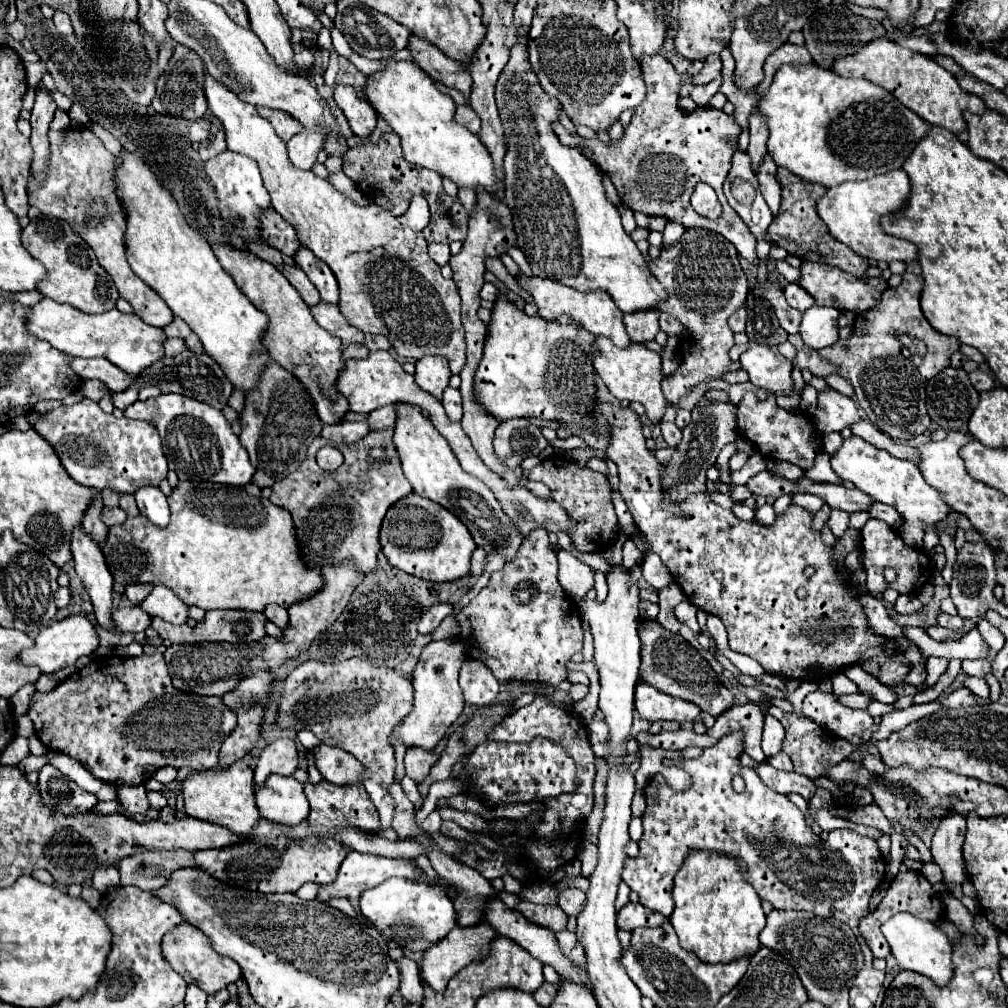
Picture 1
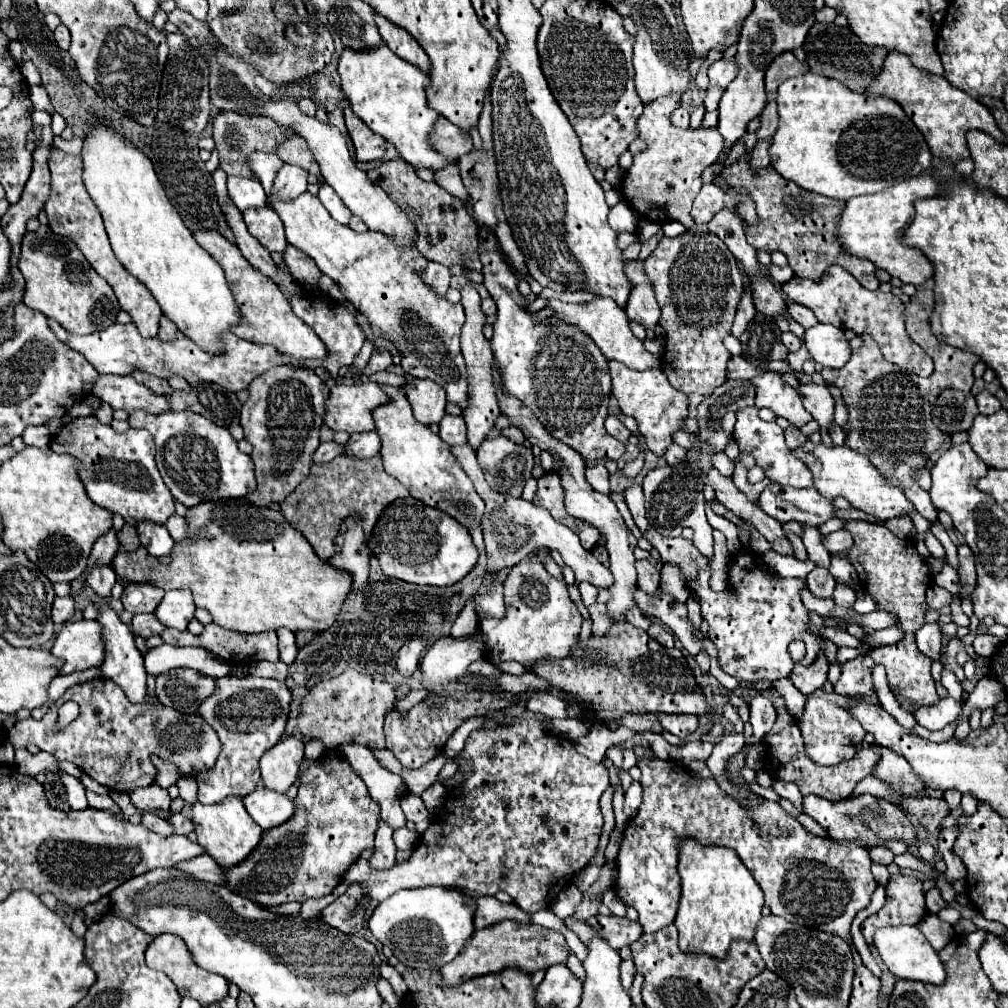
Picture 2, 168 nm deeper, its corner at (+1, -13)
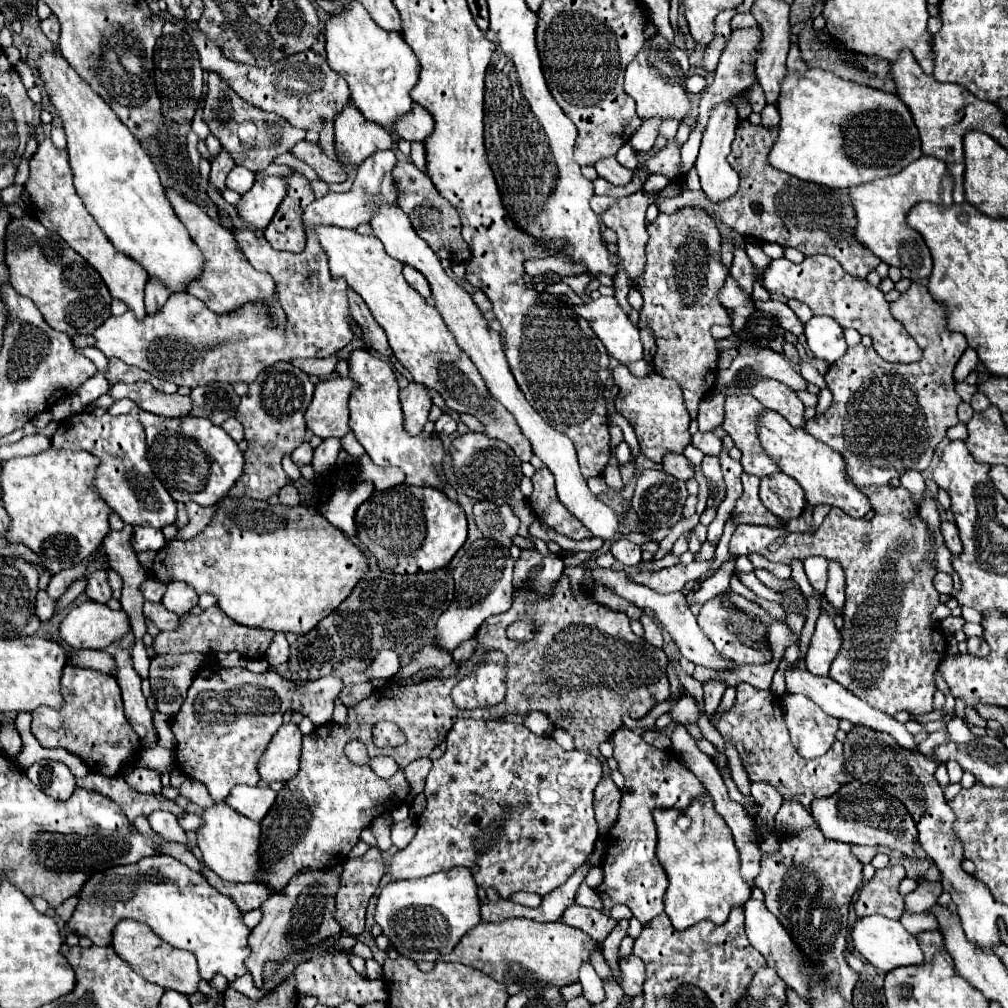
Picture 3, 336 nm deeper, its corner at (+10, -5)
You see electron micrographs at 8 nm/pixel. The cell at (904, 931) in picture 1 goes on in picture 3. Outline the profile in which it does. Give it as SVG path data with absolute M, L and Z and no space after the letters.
M870 915L870 917L858 917L852 925L852 945L854 949L874 967L888 973L902 965L920 965L924 961L922 951L918 947L918 941L912 933L908 933L900 921L892 921L888 917Z

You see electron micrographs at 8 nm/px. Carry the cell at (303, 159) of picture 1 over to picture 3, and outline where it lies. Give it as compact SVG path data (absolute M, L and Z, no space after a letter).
M266 177L242 195L236 205L238 217L250 227L264 231L272 221L280 201L286 195L286 183L282 177Z

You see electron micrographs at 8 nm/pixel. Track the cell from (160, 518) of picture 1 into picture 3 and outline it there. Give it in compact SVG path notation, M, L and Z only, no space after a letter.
M134 527L132 535L132 549L136 553L140 551L158 551L164 545L164 535L160 529L152 527Z

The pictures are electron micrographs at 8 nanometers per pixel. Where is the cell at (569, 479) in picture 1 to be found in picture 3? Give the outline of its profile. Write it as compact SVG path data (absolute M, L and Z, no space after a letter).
M538 469L536 475L532 477L532 483L534 493L528 499L528 503L538 519L542 519L556 533L566 535L574 541L592 537L592 533L576 517L572 517L568 509L564 509L564 505L560 503L554 487L554 477L548 469Z

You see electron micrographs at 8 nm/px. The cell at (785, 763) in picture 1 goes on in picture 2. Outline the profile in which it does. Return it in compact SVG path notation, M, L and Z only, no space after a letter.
M773 779L773 789L781 795L781 797L785 797L785 799L789 799L799 811L801 811L801 793L799 793L799 789L797 789L797 785L793 785L791 781L775 781Z

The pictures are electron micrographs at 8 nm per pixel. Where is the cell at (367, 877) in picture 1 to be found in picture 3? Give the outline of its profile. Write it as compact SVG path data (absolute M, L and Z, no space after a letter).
M460 719L454 723L454 727L450 729L448 737L446 737L446 753L432 765L428 779L426 779L426 809L424 813L418 817L418 833L416 837L410 841L410 845L402 851L398 851L392 859L392 869L390 875L392 879L416 879L416 877L426 877L438 871L446 871L458 865L464 865L472 871L478 887L482 889L494 889L502 899L508 899L512 893L518 891L526 891L526 893L536 893L536 895L546 895L552 889L564 885L564 881L578 869L582 867L582 863L586 863L586 859L590 857L594 843L598 839L598 823L594 819L594 809L592 809L592 791L598 785L600 777L602 777L602 767L600 761L596 757L592 757L590 753L582 753L582 751L564 751L552 737L540 737L534 735L532 731L528 731L524 725L514 725L508 721L484 721L484 719Z

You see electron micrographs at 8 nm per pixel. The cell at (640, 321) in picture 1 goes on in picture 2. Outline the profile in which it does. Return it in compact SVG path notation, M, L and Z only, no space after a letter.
M629 261L625 273L629 281L633 281L633 291L625 307L625 313L629 319L637 321L645 329L653 329L659 321L659 305L655 301L651 281L643 273L643 261Z

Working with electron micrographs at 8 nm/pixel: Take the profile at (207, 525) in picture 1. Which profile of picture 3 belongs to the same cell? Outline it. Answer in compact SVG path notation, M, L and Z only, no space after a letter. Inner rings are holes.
M226 497L224 501L218 503L218 513L212 519L212 523L198 533L194 539L188 541L170 541L160 549L160 559L154 561L152 565L152 575L160 581L160 583L172 583L172 581L184 581L188 585L192 585L198 593L212 593L218 597L218 605L220 609L232 617L236 623L246 625L246 627L256 627L256 629L270 629L270 631L282 631L282 633L306 633L310 629L314 629L324 617L328 617L356 587L356 581L360 581L364 575L368 573L368 557L340 531L336 531L332 525L328 525L328 521L324 521L324 517L318 513L318 509L314 507L286 507L286 505L268 505L266 501L252 501L252 499L234 499L234 497ZM214 559L214 565L208 565L208 561Z

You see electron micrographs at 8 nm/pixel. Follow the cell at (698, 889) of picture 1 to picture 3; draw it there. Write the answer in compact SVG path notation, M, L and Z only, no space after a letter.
M696 797L684 811L660 809L654 811L652 817L658 827L656 857L670 881L664 905L672 925L680 931L704 919L722 925L732 907L748 901L750 887L740 877L740 861L732 841L732 831L716 813L712 797Z

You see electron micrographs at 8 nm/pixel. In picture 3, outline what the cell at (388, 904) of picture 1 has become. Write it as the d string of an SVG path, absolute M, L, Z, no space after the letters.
M448 869L448 873L434 873L420 879L392 881L380 891L374 919L400 955L412 957L414 961L436 961L438 955L450 953L454 945L482 921L476 881L472 881L468 869Z

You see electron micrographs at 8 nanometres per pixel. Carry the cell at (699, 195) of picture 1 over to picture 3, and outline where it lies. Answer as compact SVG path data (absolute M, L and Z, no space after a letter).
M748 119L738 121L736 139L732 143L732 153L728 155L728 163L740 175L740 189L728 201L714 205L710 203L702 191L686 189L674 199L658 205L660 211L676 211L680 207L700 207L706 213L714 215L722 225L734 229L744 237L754 237L758 241L778 243L782 247L794 247L804 253L804 257L812 255L830 255L834 257L846 273L854 277L866 277L872 269L878 267L880 259L870 253L864 245L860 245L854 237L856 215L850 203L850 189L830 189L820 187L816 183L800 181L794 175L782 173L768 163L768 153L778 137L778 127L762 127L752 125Z

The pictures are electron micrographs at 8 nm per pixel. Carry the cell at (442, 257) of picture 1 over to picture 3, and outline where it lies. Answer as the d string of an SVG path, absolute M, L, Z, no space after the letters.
M404 265L402 275L404 275L404 279L408 281L408 285L410 285L412 289L416 289L422 297L430 297L430 285L428 285L428 281L424 279L424 275L422 275L420 271Z

